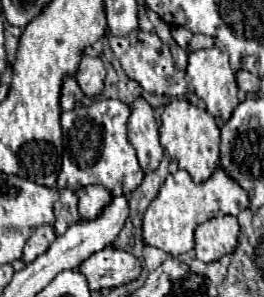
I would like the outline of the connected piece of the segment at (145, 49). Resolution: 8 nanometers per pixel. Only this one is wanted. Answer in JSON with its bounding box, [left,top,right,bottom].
[108,31,190,97]

